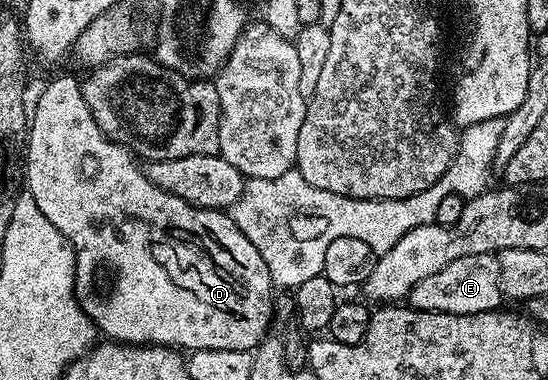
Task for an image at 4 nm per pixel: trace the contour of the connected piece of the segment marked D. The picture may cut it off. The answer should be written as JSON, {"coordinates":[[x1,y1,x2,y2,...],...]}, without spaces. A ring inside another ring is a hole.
{"coordinates":[[61,74,58,78,53,78,41,90,41,95,37,98,37,103,32,103,31,106,31,121,27,126,27,139,29,143,25,146,25,182,27,185,27,192,35,200,35,204,39,204,39,212,43,212,43,216,47,216,47,220,51,220,51,224,55,224,55,228,59,228,59,232,63,232,63,236,67,236,67,240,71,244,71,248,75,252,75,288,74,294,79,296,81,309,84,310,85,315,92,320,94,326,106,339,115,342,124,342,127,346,172,346,180,348,185,352,192,352,195,350,256,350,260,342,265,341,269,330,269,301,273,298,275,287,269,273,267,272,267,264,263,264,263,256,259,256,259,248,255,248,255,244,251,244,251,240,247,240,247,236,243,236,243,232,239,232,239,228,233,222,232,217,224,210,205,210,201,206,190,206,187,200,179,200,179,196,171,196,171,192,163,192,163,188,159,188,151,182,145,175,144,169,139,165,138,159,135,157,132,150,128,150,126,146,120,146,118,142,113,142,104,132,99,128,99,124,95,124,95,120,91,116,91,108,87,108,85,98,81,95,81,82,78,79,73,79,69,74]]}

